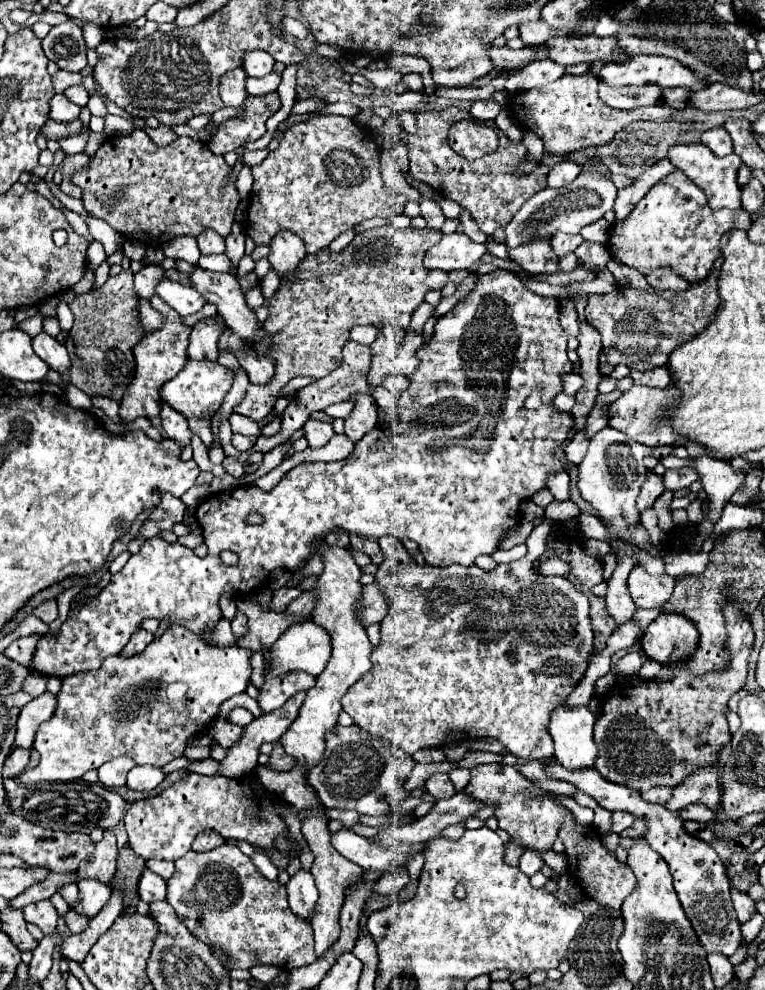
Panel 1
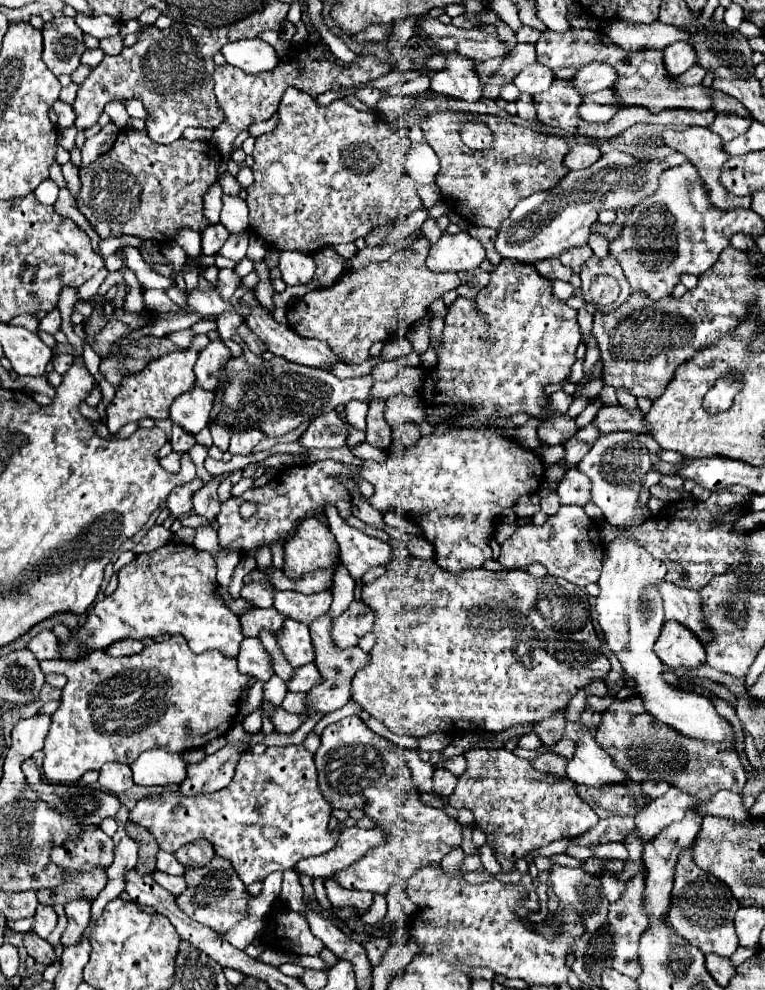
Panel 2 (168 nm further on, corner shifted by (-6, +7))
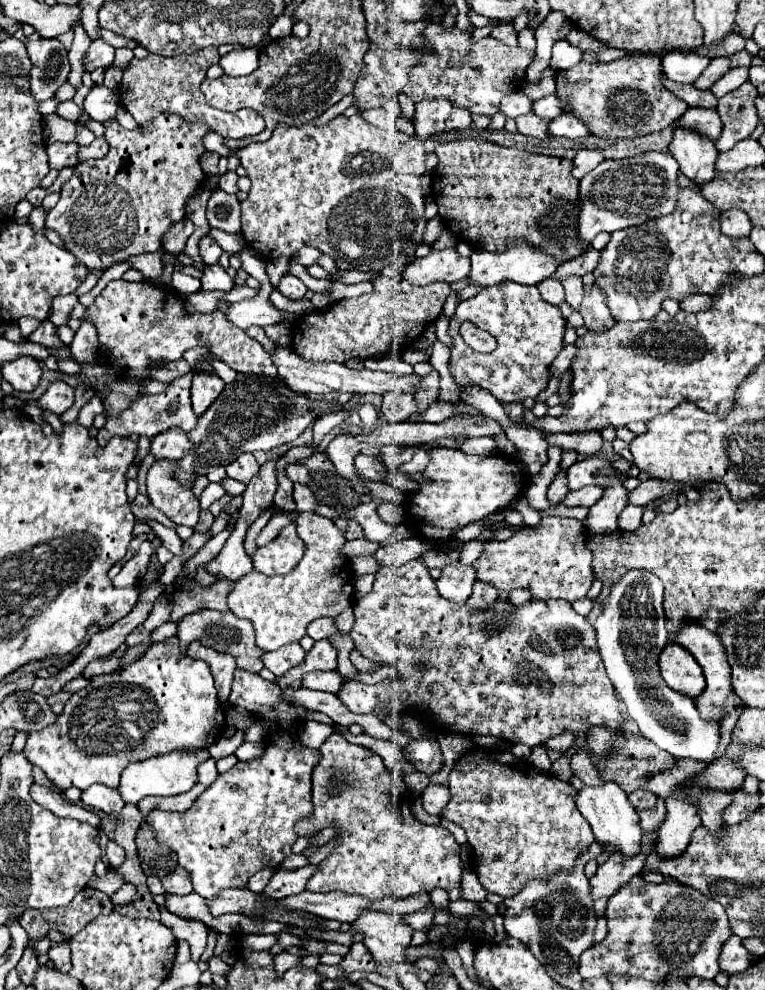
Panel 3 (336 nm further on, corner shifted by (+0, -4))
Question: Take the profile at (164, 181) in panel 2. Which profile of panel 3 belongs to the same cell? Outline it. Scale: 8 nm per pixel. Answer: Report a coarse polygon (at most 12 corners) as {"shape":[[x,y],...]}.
{"shape":[[105,122],[45,226],[89,270],[161,248],[203,188],[203,122]]}

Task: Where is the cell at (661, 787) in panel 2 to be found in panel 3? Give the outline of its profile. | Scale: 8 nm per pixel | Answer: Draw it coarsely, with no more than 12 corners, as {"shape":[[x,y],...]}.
{"shape":[[635,790],[629,800],[635,808],[653,808],[657,796]]}

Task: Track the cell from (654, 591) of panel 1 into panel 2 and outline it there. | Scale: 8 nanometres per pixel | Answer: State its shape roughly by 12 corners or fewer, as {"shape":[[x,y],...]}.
{"shape":[[661,581],[665,619],[713,641],[699,591]]}

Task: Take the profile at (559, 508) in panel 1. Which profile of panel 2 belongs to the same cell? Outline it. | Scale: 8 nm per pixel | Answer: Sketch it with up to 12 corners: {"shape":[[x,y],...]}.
{"shape":[[569,469],[559,481],[563,505],[589,503],[589,477]]}

